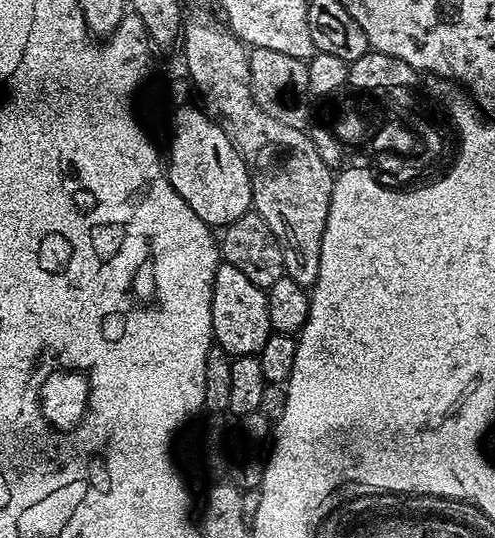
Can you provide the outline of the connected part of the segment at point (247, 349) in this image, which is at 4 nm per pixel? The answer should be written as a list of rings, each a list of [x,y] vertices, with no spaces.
[[[228,264],[218,265],[213,281],[211,296],[211,320],[216,345],[222,346],[230,356],[260,355],[263,344],[267,344],[269,335],[269,317],[267,316],[267,293],[262,287],[251,284],[239,268]]]

